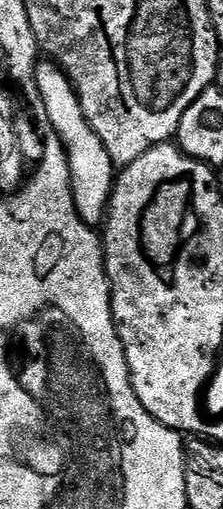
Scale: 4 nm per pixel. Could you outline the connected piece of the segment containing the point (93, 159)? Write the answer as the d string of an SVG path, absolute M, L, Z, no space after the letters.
M40 61L36 64L36 88L40 94L40 103L52 122L51 130L60 138L64 151L68 155L70 177L72 178L72 196L74 205L89 225L103 224L107 213L108 203L112 199L114 182L114 164L110 153L106 153L106 145L90 129L86 121L86 113L82 113L82 105L78 101L68 74L51 61Z

